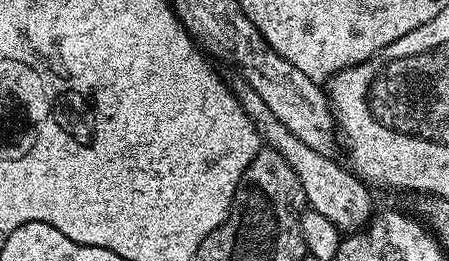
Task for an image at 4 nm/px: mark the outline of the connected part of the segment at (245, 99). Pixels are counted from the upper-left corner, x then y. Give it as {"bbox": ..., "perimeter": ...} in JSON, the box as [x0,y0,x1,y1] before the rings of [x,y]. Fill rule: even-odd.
{"bbox":[234,78,373,233],"perimeter":[[[236,78],[234,82],[234,98],[239,100],[249,121],[253,121],[260,140],[270,150],[281,153],[281,157],[285,157],[289,169],[293,169],[293,173],[297,177],[302,198],[307,198],[306,206],[310,210],[321,213],[321,217],[325,217],[325,221],[329,221],[334,227],[339,228],[340,232],[354,233],[363,230],[373,218],[373,210],[371,211],[372,188],[360,179],[354,170],[348,169],[346,166],[343,168],[335,160],[329,159],[331,157],[324,152],[309,149],[309,145],[305,145],[305,141],[300,141],[293,133],[289,133],[289,129],[285,129],[285,125],[281,125],[281,121],[277,121],[277,116],[269,110],[269,105],[265,105],[265,101],[261,101],[261,97],[257,93],[257,89],[253,89],[253,85],[249,85],[240,78]]]}

